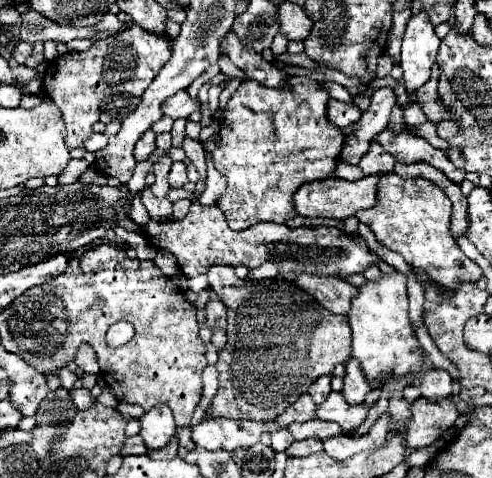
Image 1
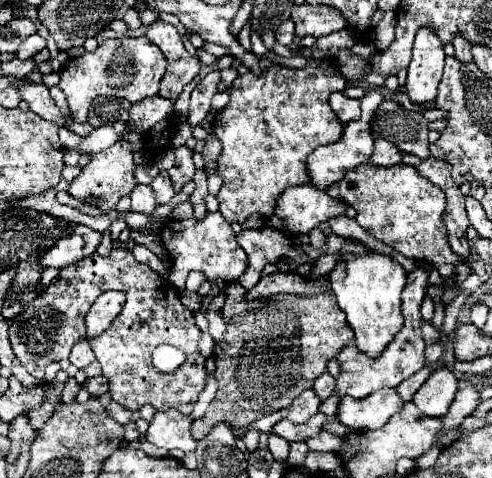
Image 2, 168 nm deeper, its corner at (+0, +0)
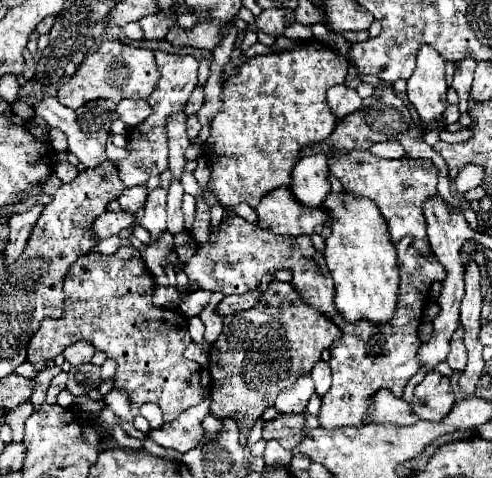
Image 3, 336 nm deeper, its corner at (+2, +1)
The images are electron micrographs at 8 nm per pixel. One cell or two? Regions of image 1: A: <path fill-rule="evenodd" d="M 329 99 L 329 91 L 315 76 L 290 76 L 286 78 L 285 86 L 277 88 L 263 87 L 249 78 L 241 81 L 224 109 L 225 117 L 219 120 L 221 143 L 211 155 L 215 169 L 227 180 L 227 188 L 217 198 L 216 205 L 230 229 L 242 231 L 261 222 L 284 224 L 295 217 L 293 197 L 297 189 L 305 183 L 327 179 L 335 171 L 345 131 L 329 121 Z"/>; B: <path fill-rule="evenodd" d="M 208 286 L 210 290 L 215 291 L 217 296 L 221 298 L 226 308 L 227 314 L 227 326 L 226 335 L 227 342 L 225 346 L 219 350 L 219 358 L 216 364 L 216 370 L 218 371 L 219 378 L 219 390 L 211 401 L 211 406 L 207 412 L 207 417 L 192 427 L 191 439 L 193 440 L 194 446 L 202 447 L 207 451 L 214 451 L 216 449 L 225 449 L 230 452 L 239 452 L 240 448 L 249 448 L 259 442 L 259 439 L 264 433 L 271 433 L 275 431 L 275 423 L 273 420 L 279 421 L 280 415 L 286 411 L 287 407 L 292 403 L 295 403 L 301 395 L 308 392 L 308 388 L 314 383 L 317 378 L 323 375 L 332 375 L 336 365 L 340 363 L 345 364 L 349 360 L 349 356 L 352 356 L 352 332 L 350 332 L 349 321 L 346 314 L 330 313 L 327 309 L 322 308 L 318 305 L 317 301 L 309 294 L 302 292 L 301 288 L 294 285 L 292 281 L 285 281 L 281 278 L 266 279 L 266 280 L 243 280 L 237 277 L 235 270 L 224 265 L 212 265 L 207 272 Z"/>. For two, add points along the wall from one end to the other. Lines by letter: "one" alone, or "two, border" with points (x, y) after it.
A: one
B: two, border (207, 417), (232, 417), (257, 421), (263, 419), (272, 420)

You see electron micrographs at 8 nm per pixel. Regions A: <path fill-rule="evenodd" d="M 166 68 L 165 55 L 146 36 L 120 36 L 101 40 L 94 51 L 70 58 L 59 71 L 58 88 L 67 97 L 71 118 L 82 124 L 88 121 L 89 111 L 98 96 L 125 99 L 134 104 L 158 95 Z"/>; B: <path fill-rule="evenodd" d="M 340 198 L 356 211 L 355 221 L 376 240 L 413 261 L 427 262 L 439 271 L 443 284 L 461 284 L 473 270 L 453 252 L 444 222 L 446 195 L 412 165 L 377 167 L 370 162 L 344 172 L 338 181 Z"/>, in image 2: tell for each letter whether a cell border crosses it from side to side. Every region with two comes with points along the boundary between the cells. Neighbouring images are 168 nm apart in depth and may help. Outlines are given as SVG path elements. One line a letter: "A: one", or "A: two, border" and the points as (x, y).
A: one
B: one

